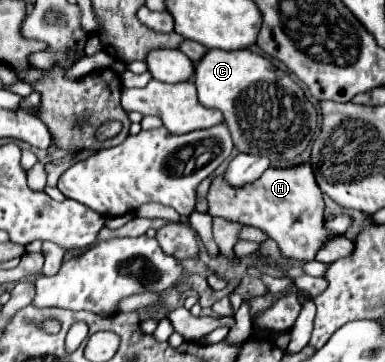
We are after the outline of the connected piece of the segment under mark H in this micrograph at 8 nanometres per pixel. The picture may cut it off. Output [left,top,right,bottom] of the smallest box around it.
[208,162,334,260]

